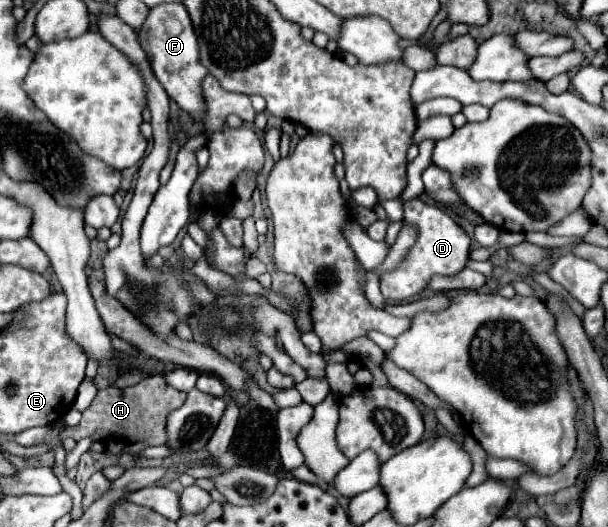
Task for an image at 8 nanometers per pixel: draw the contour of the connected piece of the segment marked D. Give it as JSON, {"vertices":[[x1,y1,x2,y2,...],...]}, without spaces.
{"vertices":[[411,199,405,203,405,219,407,223,415,225,419,229,419,237,415,247,409,251,409,255,401,261,401,265,383,275,381,283,381,293,385,299,393,301,405,301,419,291,425,289,429,279,433,275,455,275,459,273,469,259,469,247,471,247,471,237,453,221,453,217,443,211,437,205,427,205,421,199]]}

